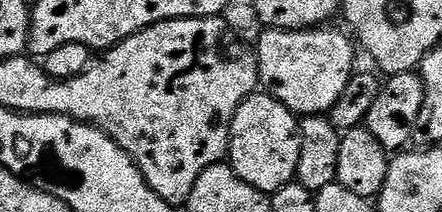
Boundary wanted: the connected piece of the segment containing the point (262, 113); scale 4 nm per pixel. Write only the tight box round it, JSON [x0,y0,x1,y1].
[227,91,301,195]

